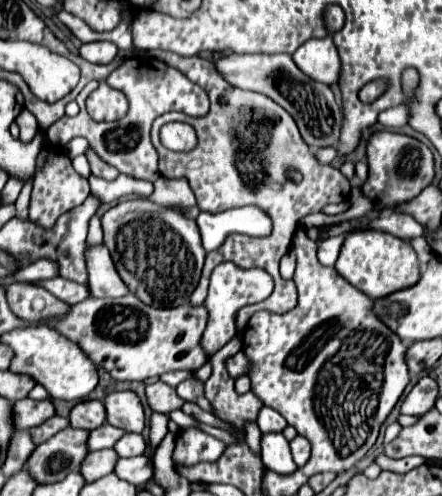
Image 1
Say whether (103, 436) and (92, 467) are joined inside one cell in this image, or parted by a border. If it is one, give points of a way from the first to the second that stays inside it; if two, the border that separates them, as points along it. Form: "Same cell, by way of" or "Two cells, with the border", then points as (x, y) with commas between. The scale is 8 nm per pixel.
Two cells, with the border (89, 452), (99, 451), (100, 449), (114, 448)

